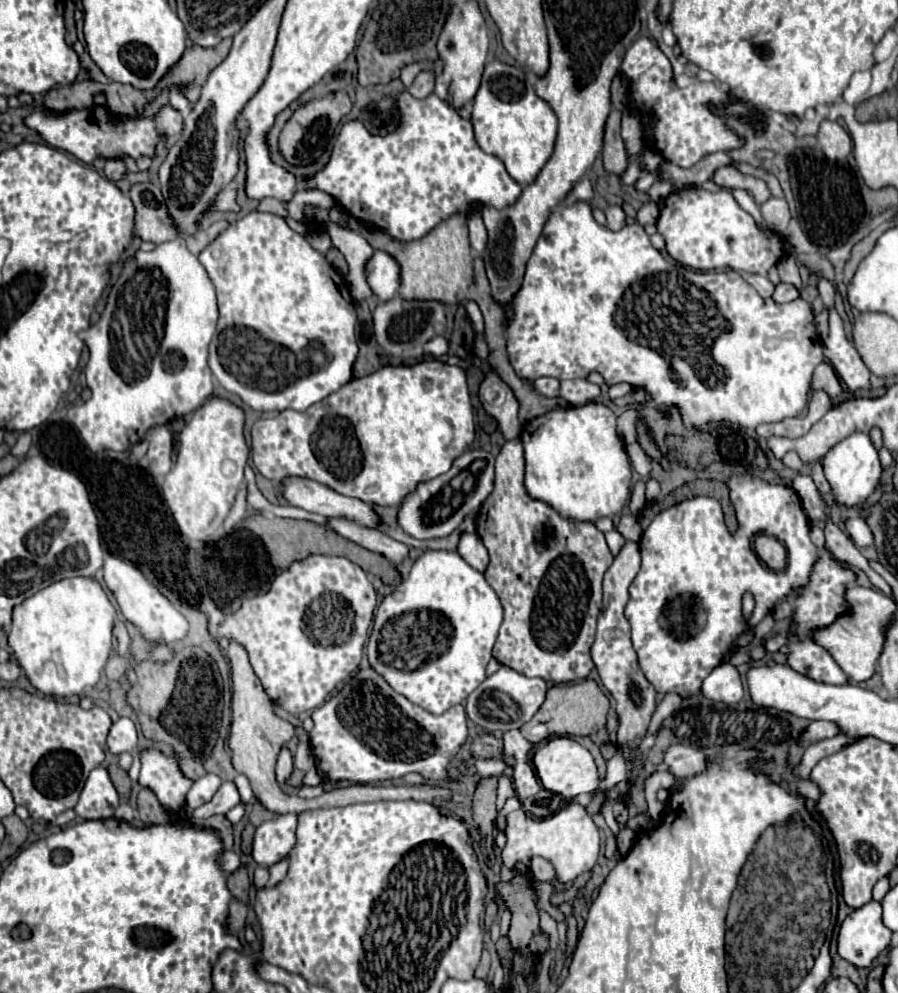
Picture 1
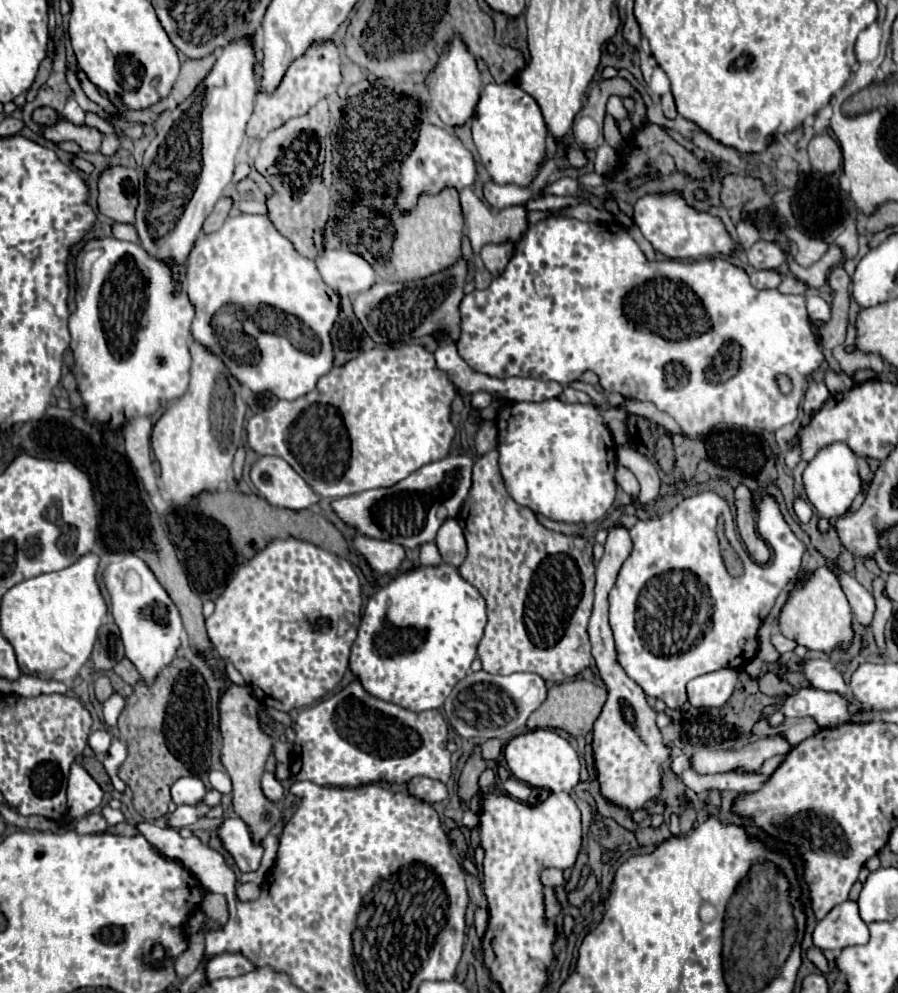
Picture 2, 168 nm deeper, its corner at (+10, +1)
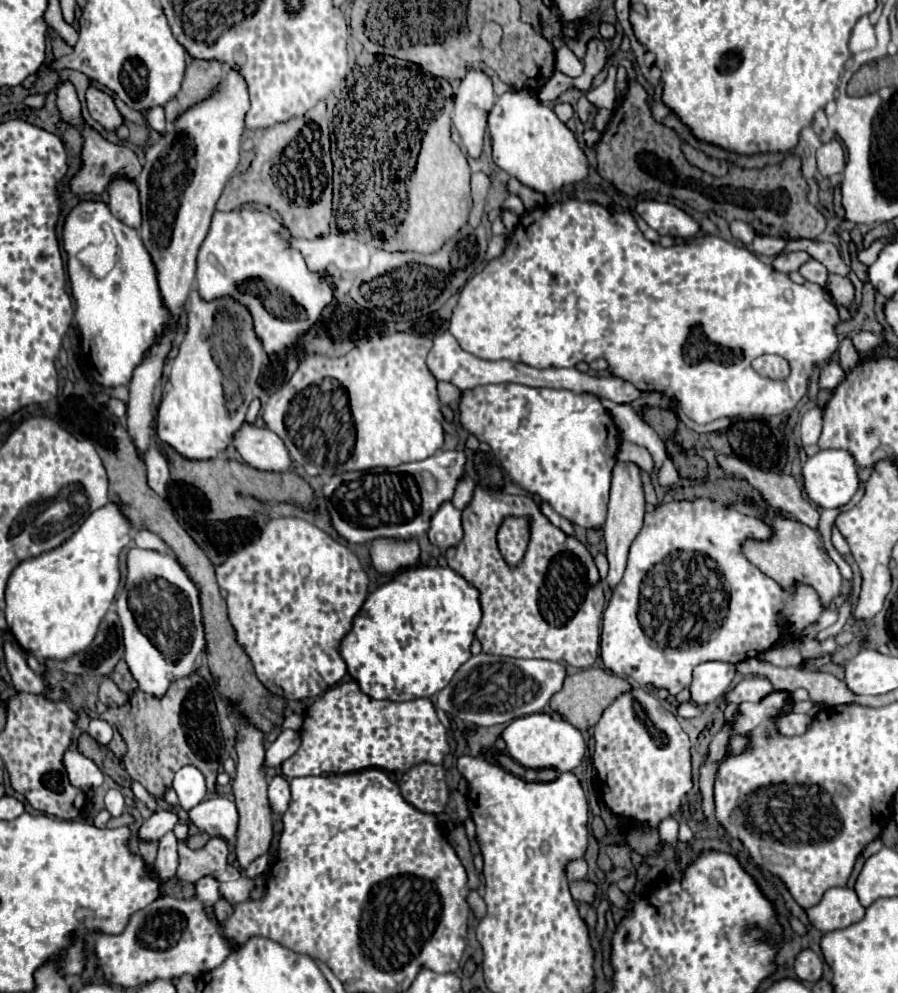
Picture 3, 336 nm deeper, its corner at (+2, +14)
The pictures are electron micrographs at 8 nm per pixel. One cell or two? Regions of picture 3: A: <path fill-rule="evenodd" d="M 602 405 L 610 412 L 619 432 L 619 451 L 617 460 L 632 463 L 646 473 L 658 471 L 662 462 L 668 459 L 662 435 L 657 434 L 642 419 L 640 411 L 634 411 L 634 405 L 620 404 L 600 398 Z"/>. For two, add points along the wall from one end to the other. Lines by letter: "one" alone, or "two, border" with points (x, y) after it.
A: two, border (620, 440), (628, 440), (643, 446), (651, 455), (655, 471)

